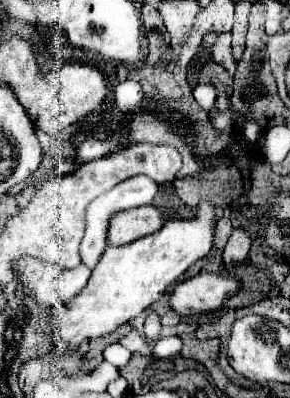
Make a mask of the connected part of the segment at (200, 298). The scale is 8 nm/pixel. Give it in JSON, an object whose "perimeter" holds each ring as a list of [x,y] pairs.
{"perimeter":[[[198,273],[176,285],[172,291],[170,307],[184,317],[210,313],[238,289],[238,281],[226,273]]]}

